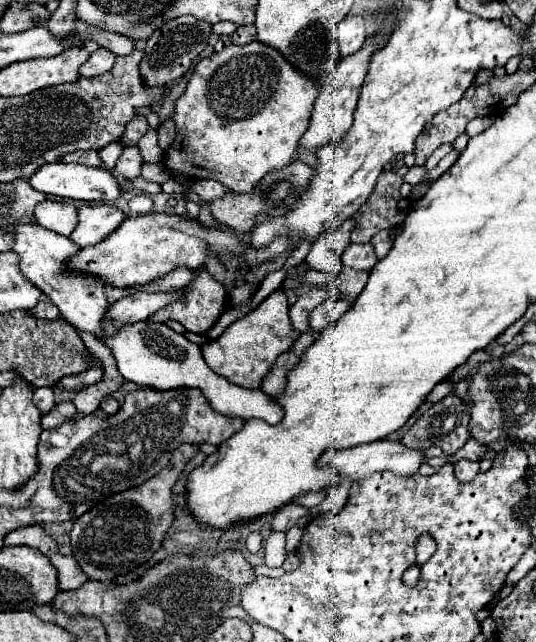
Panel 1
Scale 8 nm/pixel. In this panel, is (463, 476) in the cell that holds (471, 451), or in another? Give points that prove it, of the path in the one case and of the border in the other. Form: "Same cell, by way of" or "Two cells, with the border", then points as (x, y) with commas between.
Two cells, with the border (453, 465), (456, 462), (465, 459), (471, 461), (479, 461)

